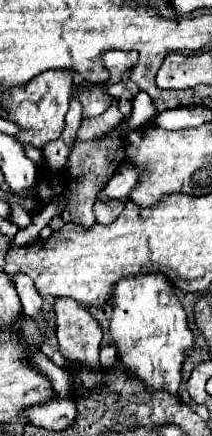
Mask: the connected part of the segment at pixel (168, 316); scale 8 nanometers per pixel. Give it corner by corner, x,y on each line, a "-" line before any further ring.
162,273
124,277
112,289
112,305
110,333
126,369
136,373
148,385
148,391
166,389
172,395
178,395
184,351
194,345
194,335
176,295
176,285

